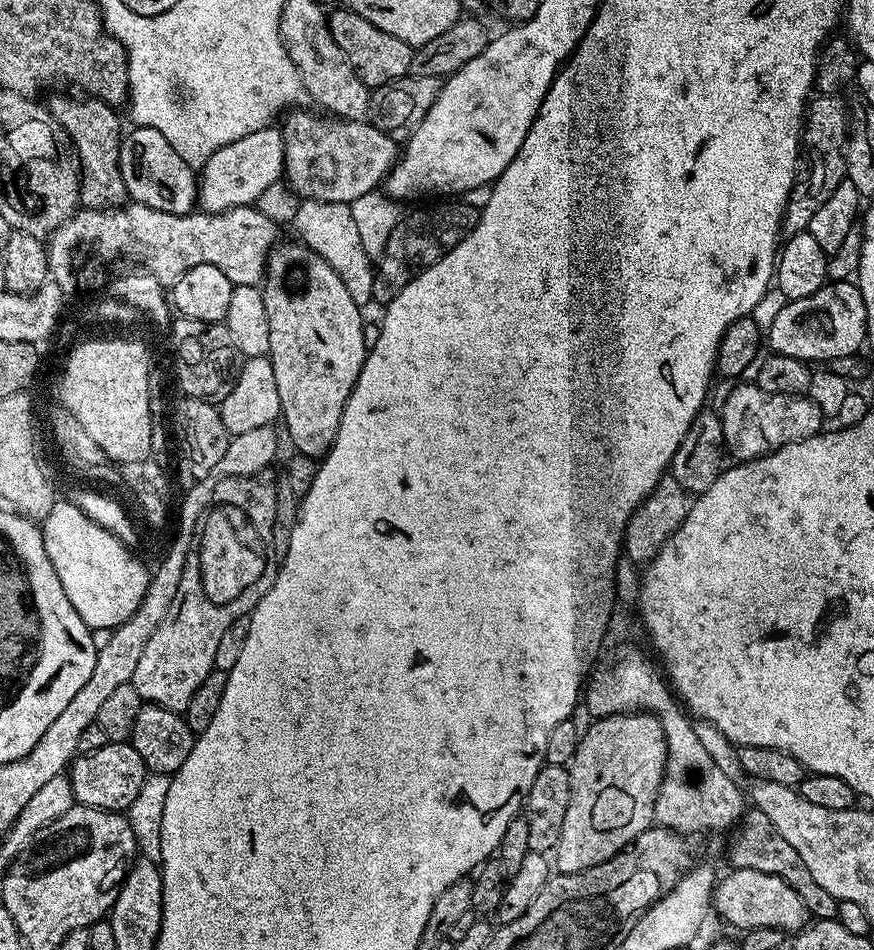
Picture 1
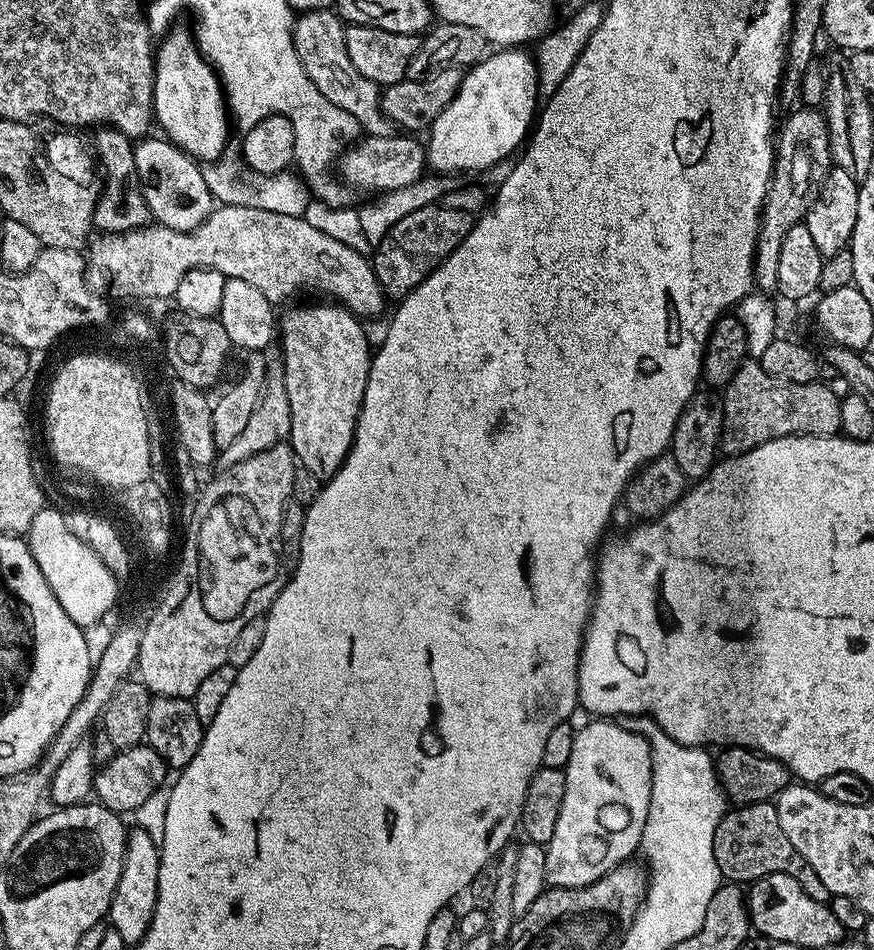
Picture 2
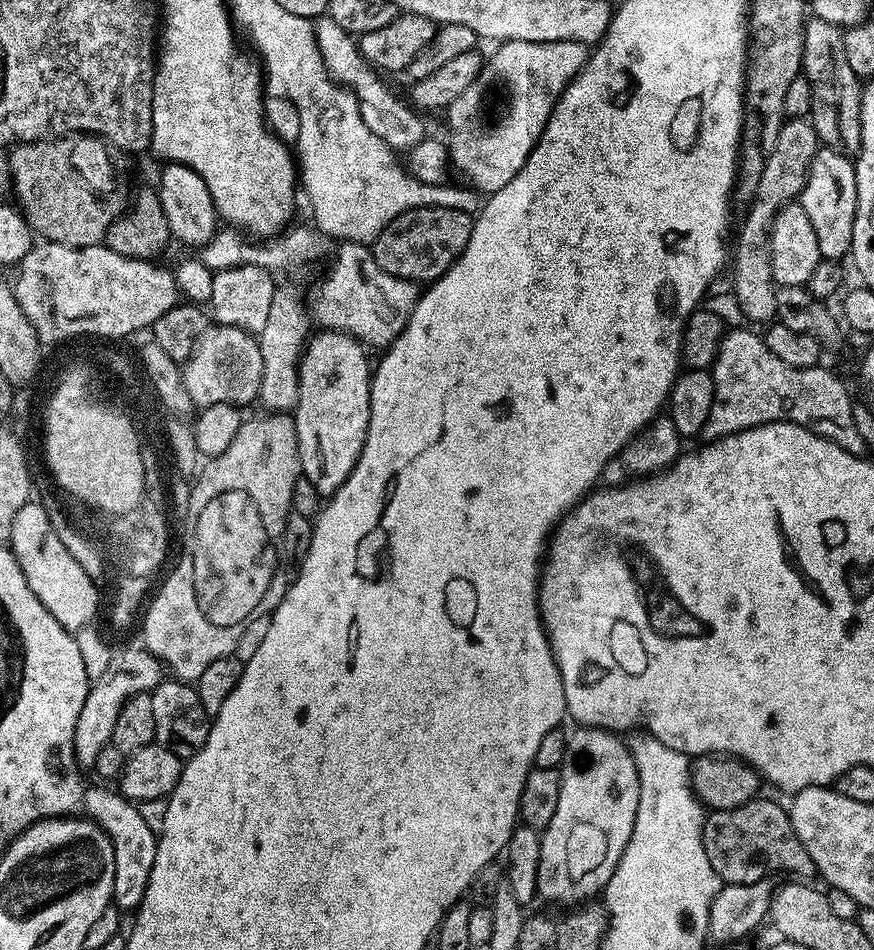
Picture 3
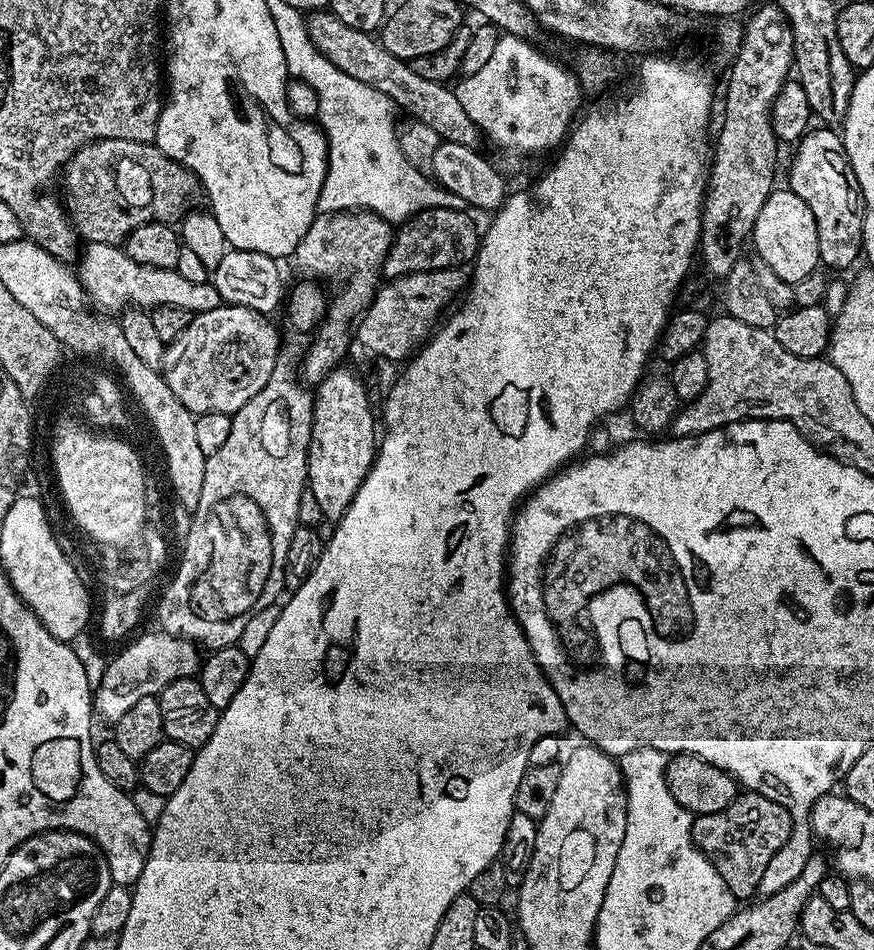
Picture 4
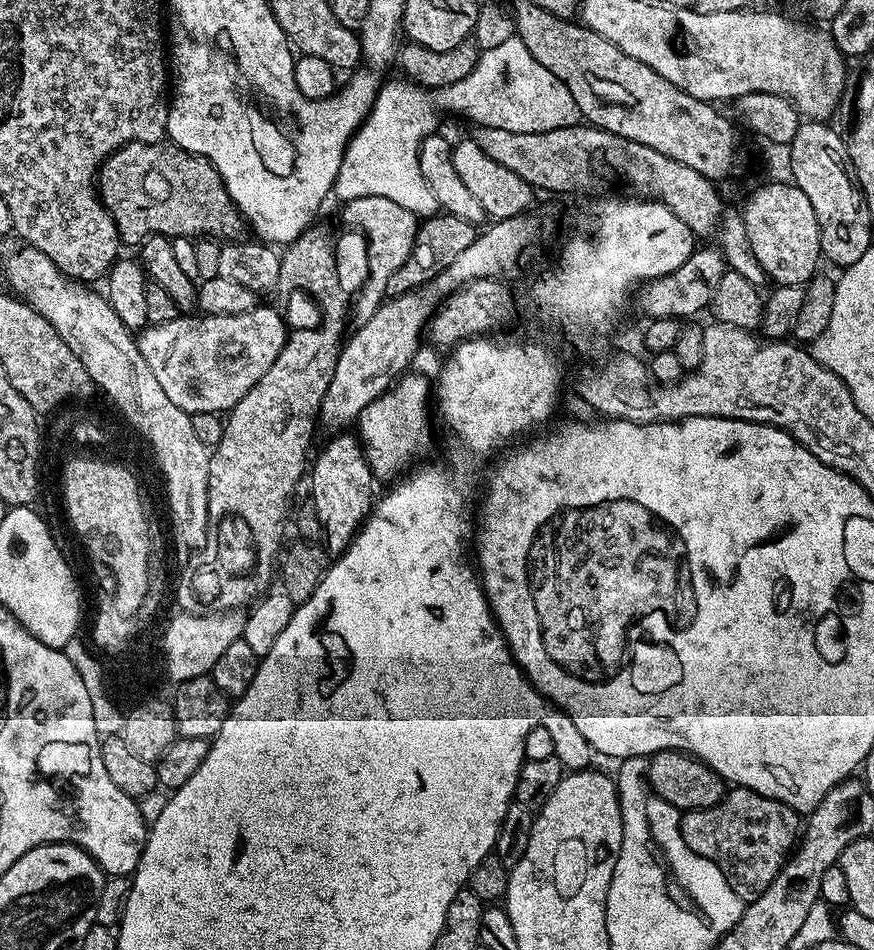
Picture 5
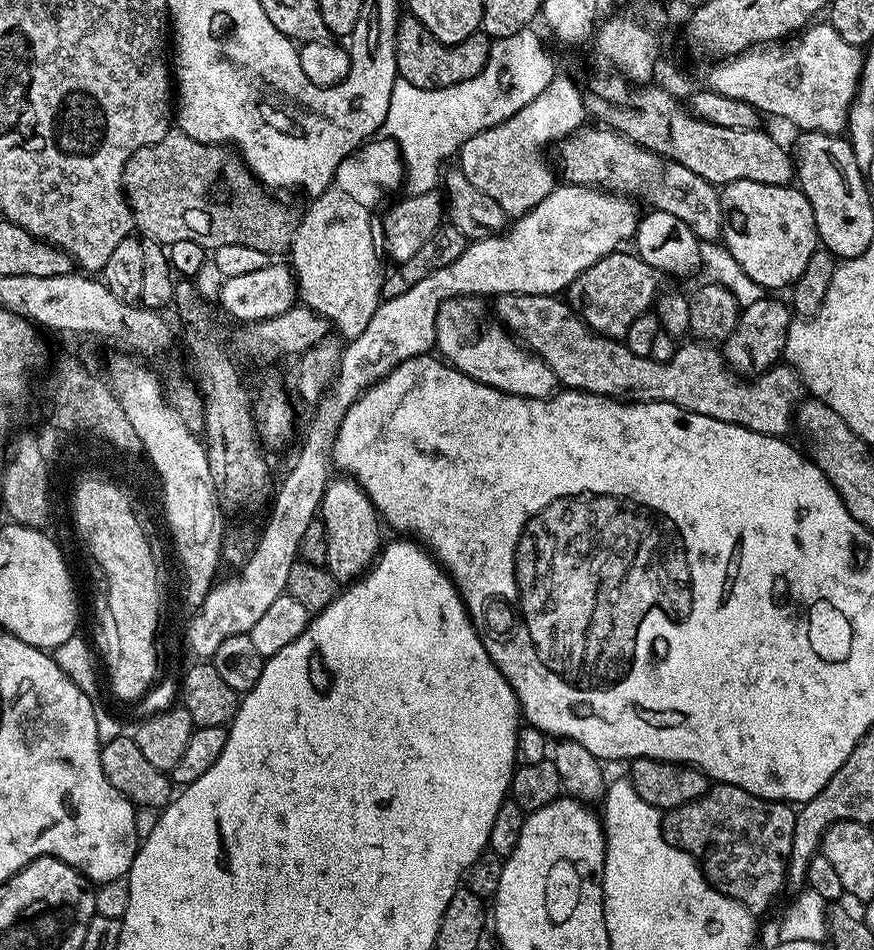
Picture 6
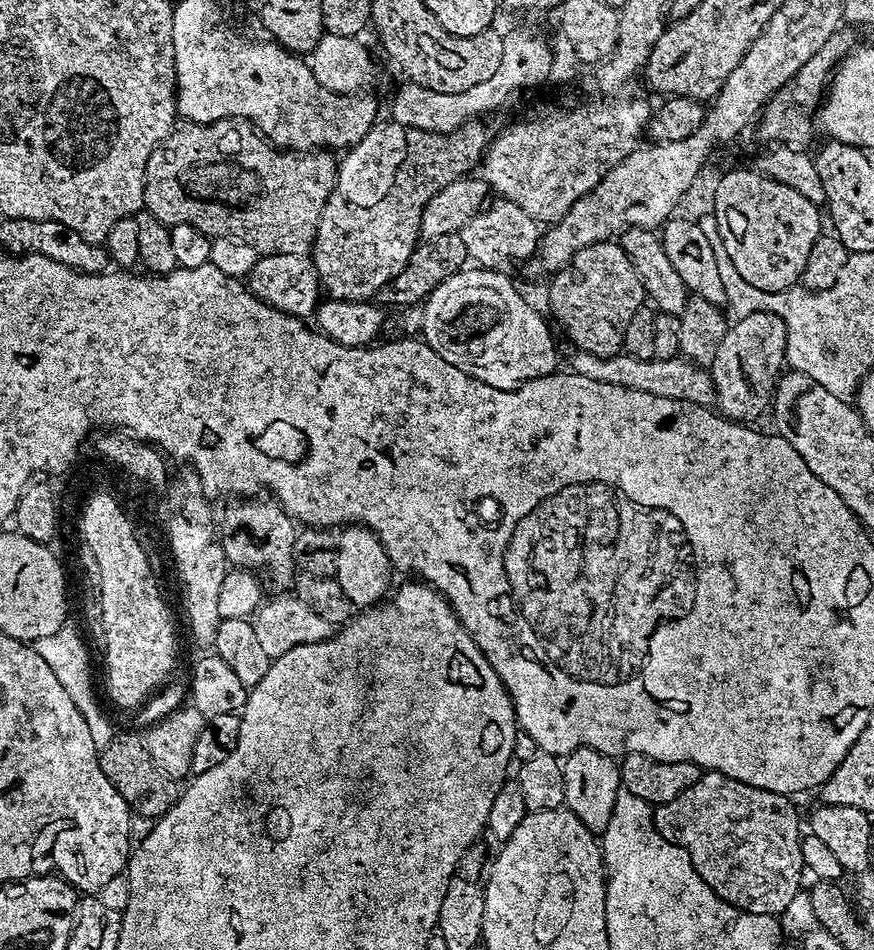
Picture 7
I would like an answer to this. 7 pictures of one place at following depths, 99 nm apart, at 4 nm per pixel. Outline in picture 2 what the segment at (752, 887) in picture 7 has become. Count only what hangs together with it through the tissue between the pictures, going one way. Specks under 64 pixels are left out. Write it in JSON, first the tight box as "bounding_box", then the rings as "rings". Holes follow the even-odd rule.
{"bounding_box":[714,803,830,903],"rings":[[[775,803],[742,804],[733,809],[733,812],[732,809],[725,811],[718,822],[718,830],[714,830],[714,858],[725,881],[751,882],[781,872],[794,878],[794,882],[798,882],[798,886],[802,886],[802,890],[810,894],[814,902],[829,903],[830,893],[826,886],[822,886],[822,878],[818,878],[806,858],[802,858],[802,854],[790,846],[790,838],[786,838],[778,822]]]}

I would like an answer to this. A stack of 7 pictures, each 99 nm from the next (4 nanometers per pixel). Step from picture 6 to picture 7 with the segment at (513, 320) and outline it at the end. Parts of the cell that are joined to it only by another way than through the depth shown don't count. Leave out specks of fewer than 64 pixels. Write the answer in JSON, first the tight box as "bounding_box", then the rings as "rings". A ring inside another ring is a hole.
{"bounding_box":[571,351,715,405],"rings":[[[580,351],[572,352],[571,371],[582,374],[582,378],[594,378],[594,382],[610,382],[610,386],[626,386],[626,390],[642,390],[642,394],[658,394],[658,398],[670,398],[671,400],[685,400],[691,404],[711,405],[715,398],[715,386],[707,367],[685,360],[678,355],[669,360],[646,360],[632,357],[627,354],[619,354],[612,357],[596,357],[590,353]]]}

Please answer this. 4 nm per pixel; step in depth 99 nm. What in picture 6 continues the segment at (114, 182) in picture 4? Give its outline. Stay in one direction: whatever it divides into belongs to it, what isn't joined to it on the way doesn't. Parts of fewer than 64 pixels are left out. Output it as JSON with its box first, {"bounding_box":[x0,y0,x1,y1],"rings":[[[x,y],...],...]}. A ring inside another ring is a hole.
{"bounding_box":[124,130,297,254],"rings":[[[169,130],[166,138],[162,138],[162,142],[154,142],[150,146],[142,146],[142,150],[138,150],[130,158],[130,162],[126,162],[124,167],[124,194],[128,198],[128,205],[132,207],[132,222],[135,231],[146,239],[154,239],[163,246],[173,244],[174,242],[198,242],[198,246],[202,246],[206,250],[214,250],[218,246],[254,246],[254,250],[262,250],[269,254],[275,252],[287,253],[292,246],[292,238],[296,234],[297,221],[292,220],[292,216],[288,213],[288,208],[284,204],[279,204],[275,200],[275,195],[270,194],[269,189],[265,188],[259,180],[253,176],[252,171],[248,169],[248,165],[240,159],[239,155],[231,147],[223,144],[203,144],[194,138],[187,136],[185,132],[179,130]]]}

